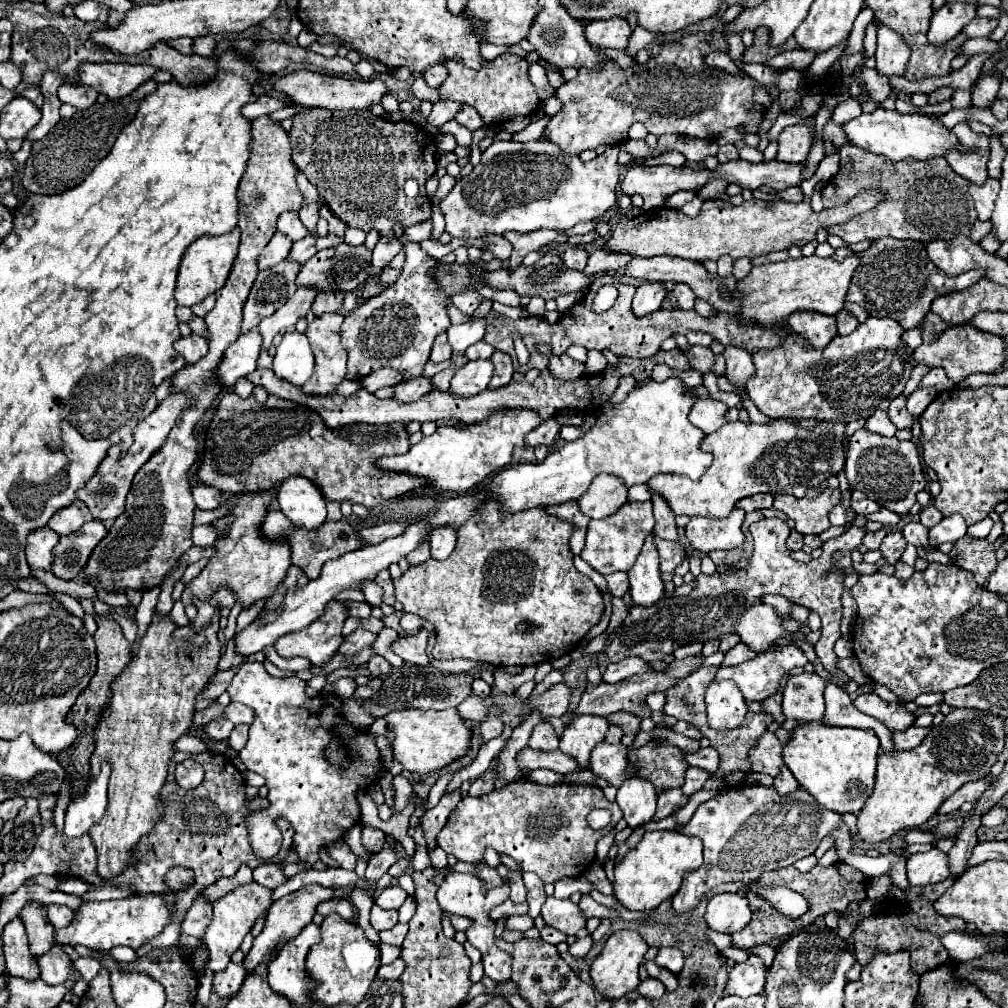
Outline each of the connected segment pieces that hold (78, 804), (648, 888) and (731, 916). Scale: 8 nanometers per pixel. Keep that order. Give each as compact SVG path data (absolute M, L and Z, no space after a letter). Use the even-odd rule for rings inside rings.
M104 762L98 778L88 782L88 788L82 798L76 798L66 808L66 828L68 838L80 838L90 832L90 828L100 822L106 810L106 790L110 778L110 764Z
M678 830L646 832L636 848L614 868L614 896L628 910L654 910L662 902L672 900L682 886L684 874L702 866L702 840L686 836Z
M716 894L708 900L706 910L706 924L714 932L720 934L734 934L740 932L748 922L752 914L748 908L748 900L744 894Z

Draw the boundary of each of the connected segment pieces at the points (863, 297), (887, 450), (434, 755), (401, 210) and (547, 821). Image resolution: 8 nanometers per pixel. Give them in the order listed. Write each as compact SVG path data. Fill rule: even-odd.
M880 238L880 240L874 240L872 246L862 252L852 252L848 246L838 248L832 258L836 258L838 262L838 260L844 260L846 256L860 258L860 266L856 268L856 274L852 276L846 302L854 302L862 306L870 316L892 318L900 322L904 330L916 328L920 324L920 320L930 310L930 304L936 296L970 288L974 286L974 282L978 282L984 276L982 270L970 270L958 276L946 276L930 262L924 244L916 240Z
M858 430L848 442L846 478L852 488L862 490L868 498L898 514L908 514L910 506L916 502L916 494L926 488L920 454L912 440L902 442L898 438L884 438L866 430Z
M454 708L450 710L400 710L384 716L390 732L394 732L392 752L394 760L402 764L408 772L432 772L450 764L454 758L466 754L470 730L466 720L458 716Z
M270 90L270 96L286 98L288 106L296 108L296 114L292 116L292 130L290 146L292 146L292 160L294 164L306 174L306 178L318 188L318 196L326 200L326 206L332 210L334 216L338 216L346 226L360 228L362 232L378 230L380 236L392 238L392 222L404 222L404 226L422 224L432 218L432 202L426 196L424 182L434 176L436 172L436 140L430 132L424 128L412 124L412 122L388 122L382 116L374 116L370 110L320 110L320 108L306 108L292 98ZM408 178L416 178L420 182L420 192L416 198L406 198L404 194L404 182Z
M516 780L480 798L462 798L436 842L446 854L454 854L464 862L482 862L484 850L494 848L502 856L512 856L526 872L534 872L544 882L554 884L564 876L580 876L596 858L596 842L608 834L620 818L620 806L606 800L598 786L540 786ZM594 808L612 810L612 822L602 830L588 826L586 816Z

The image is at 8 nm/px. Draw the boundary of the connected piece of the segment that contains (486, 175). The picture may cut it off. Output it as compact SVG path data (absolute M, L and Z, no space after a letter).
M492 142L482 160L468 176L462 176L446 198L440 200L440 210L446 218L446 232L454 238L480 238L484 234L504 232L534 232L540 228L568 230L578 222L590 222L600 218L608 208L616 204L616 186L620 182L618 172L618 146L606 146L604 154L598 154L590 162L582 162L578 156L562 154L552 142Z

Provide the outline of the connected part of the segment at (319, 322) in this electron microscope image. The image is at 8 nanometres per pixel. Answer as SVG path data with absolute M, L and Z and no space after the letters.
M322 314L308 326L306 336L312 344L316 370L312 378L302 386L304 394L332 396L336 394L338 384L344 380L348 354L340 342L342 322L342 314Z

